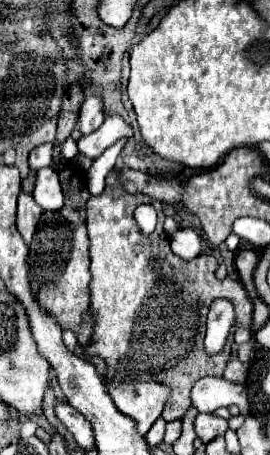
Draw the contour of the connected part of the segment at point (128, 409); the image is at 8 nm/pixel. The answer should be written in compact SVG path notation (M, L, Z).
M78 349L80 357L86 359L88 363L92 363L96 367L96 373L100 375L106 393L112 397L114 405L118 407L118 411L122 411L124 415L136 419L138 429L142 431L142 435L148 433L148 429L152 427L152 423L162 415L166 401L172 395L172 389L164 383L156 383L156 381L134 381L134 383L112 383L106 377L106 361L98 355L88 355L84 349Z

